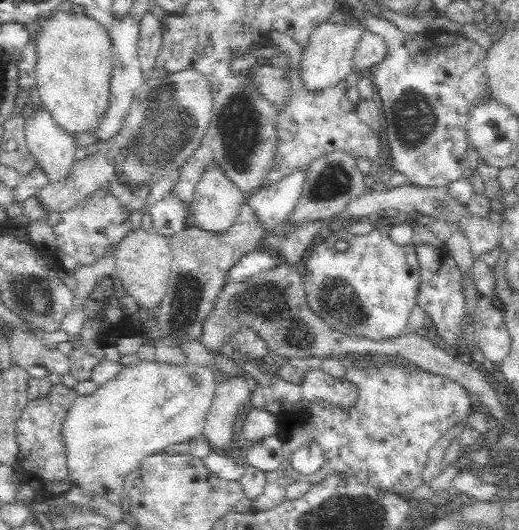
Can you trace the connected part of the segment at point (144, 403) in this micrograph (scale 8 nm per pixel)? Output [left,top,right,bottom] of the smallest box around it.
[57,360,218,510]

